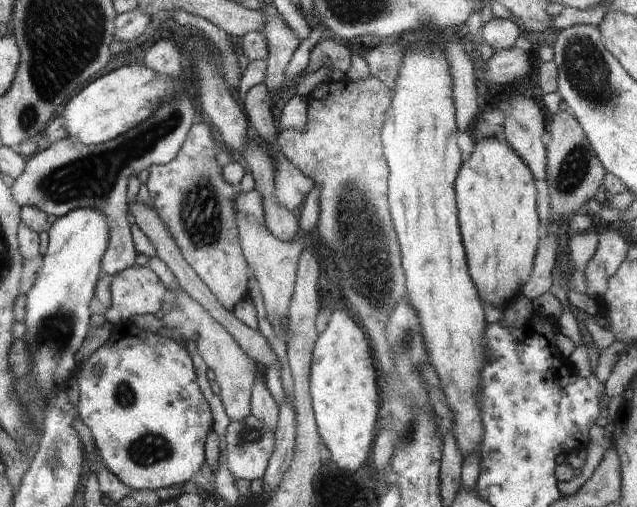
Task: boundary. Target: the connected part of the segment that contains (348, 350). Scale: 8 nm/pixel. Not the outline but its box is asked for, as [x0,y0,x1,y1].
[310,312,380,471]

